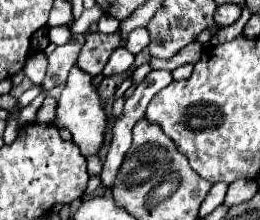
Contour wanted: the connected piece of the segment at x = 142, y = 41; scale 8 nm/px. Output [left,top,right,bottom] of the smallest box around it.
[127,28,151,54]

